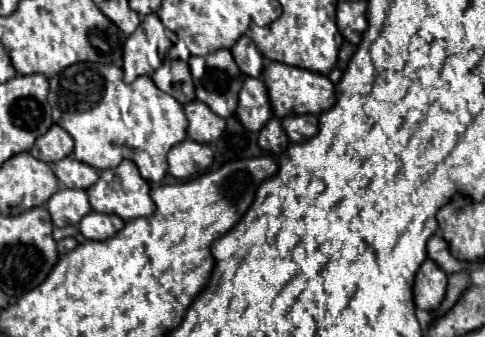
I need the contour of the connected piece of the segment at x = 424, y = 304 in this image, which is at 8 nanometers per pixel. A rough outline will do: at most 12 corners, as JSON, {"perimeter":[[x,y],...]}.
{"perimeter":[[425,259],[415,275],[417,309],[435,311],[445,297],[447,273]]}

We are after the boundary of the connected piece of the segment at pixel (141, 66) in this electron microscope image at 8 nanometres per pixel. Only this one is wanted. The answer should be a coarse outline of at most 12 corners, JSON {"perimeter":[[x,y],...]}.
{"perimeter":[[156,13],[123,47],[123,81],[151,75],[175,35]]}

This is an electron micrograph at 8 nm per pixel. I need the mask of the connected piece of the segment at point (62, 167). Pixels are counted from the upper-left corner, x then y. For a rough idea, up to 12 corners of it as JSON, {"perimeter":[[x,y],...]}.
{"perimeter":[[71,155],[53,163],[65,187],[89,189],[99,179],[93,167]]}

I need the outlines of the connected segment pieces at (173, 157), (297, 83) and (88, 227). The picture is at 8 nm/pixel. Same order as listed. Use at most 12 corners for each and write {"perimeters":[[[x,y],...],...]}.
{"perimeters":[[[185,139],[171,147],[169,173],[187,179],[211,165],[205,143]],[[271,61],[261,79],[273,113],[319,115],[335,105],[327,75]],[[91,211],[79,231],[93,241],[113,237],[125,221]]]}

